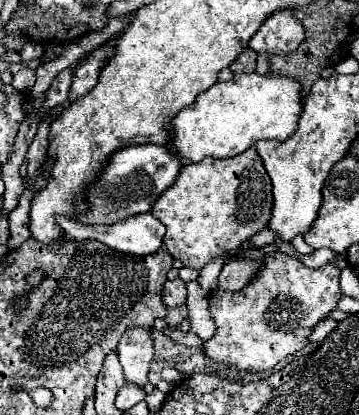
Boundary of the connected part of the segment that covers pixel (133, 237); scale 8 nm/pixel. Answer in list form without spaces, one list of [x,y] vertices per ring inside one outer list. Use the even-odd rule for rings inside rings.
[[[137,214],[137,216],[131,216],[123,222],[117,222],[113,226],[105,226],[105,228],[101,228],[101,226],[83,226],[83,224],[77,224],[77,220],[65,218],[65,216],[57,216],[57,224],[61,226],[61,230],[65,232],[67,238],[73,238],[73,240],[87,240],[87,238],[101,240],[109,248],[125,252],[125,254],[133,254],[133,256],[145,256],[145,254],[157,252],[163,244],[163,236],[165,236],[165,226],[153,214]]]

